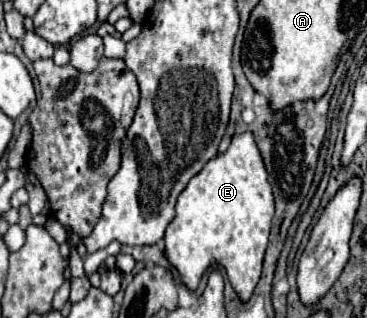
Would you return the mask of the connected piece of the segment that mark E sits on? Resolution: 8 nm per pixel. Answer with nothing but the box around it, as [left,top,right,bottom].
[163,134,273,302]

